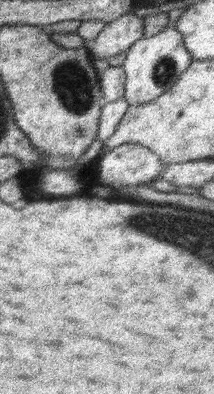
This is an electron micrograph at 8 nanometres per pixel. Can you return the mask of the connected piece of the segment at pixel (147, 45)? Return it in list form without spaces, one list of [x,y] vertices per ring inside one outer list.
[[[170,23],[160,31],[151,38],[141,38],[127,49],[127,55],[122,65],[126,75],[123,98],[129,105],[148,103],[157,98],[171,88],[191,64],[193,58],[183,44],[183,38],[177,32],[175,23]]]

